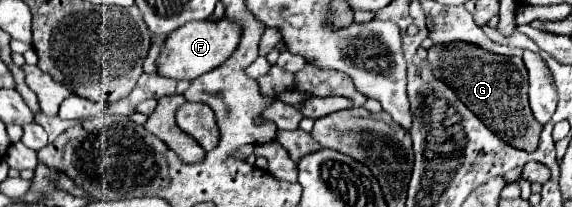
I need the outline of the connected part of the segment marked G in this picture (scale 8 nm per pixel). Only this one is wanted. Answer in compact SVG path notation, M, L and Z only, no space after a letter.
M467 43L433 45L429 49L429 63L433 73L445 81L459 99L505 143L535 151L539 145L541 125L535 121L527 101L527 69L521 57L501 57Z

